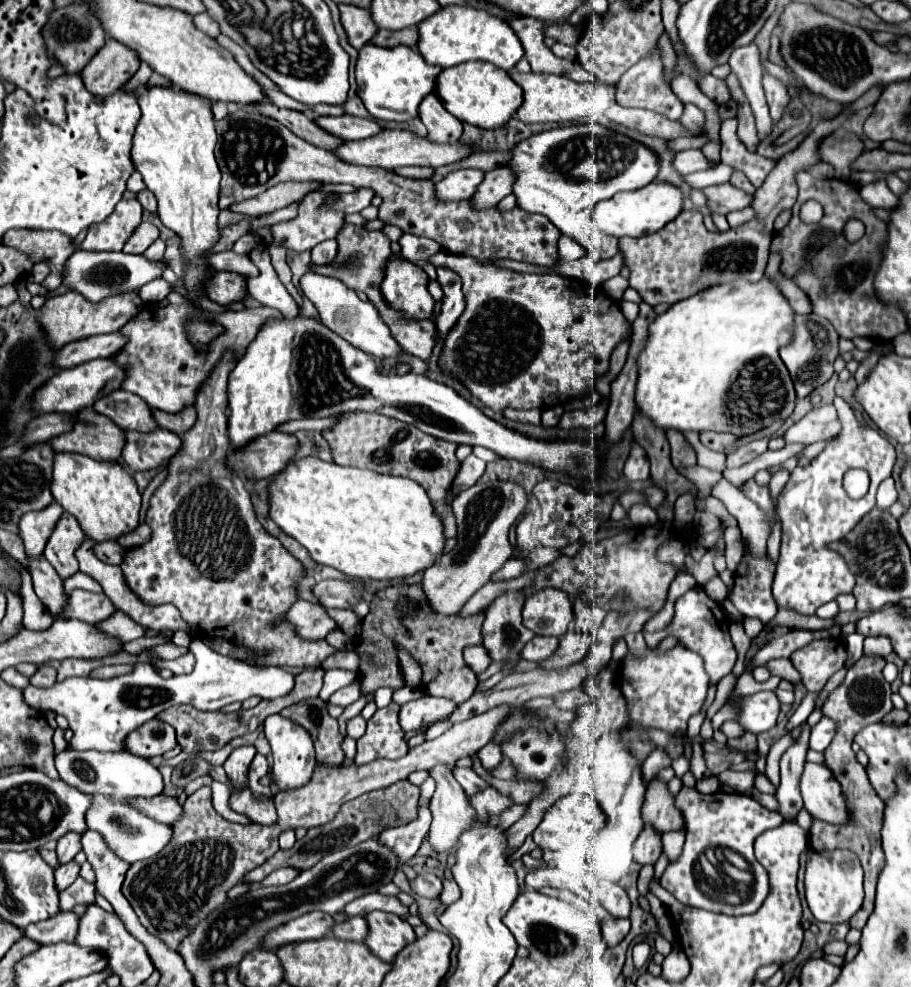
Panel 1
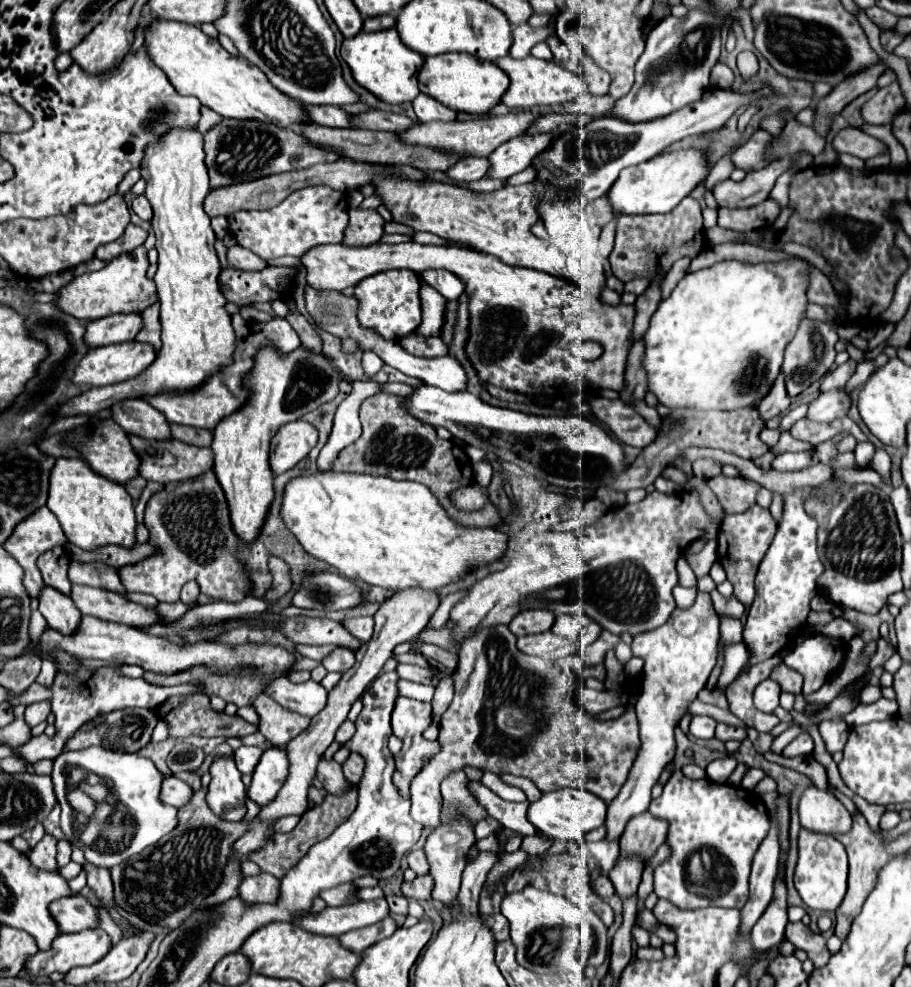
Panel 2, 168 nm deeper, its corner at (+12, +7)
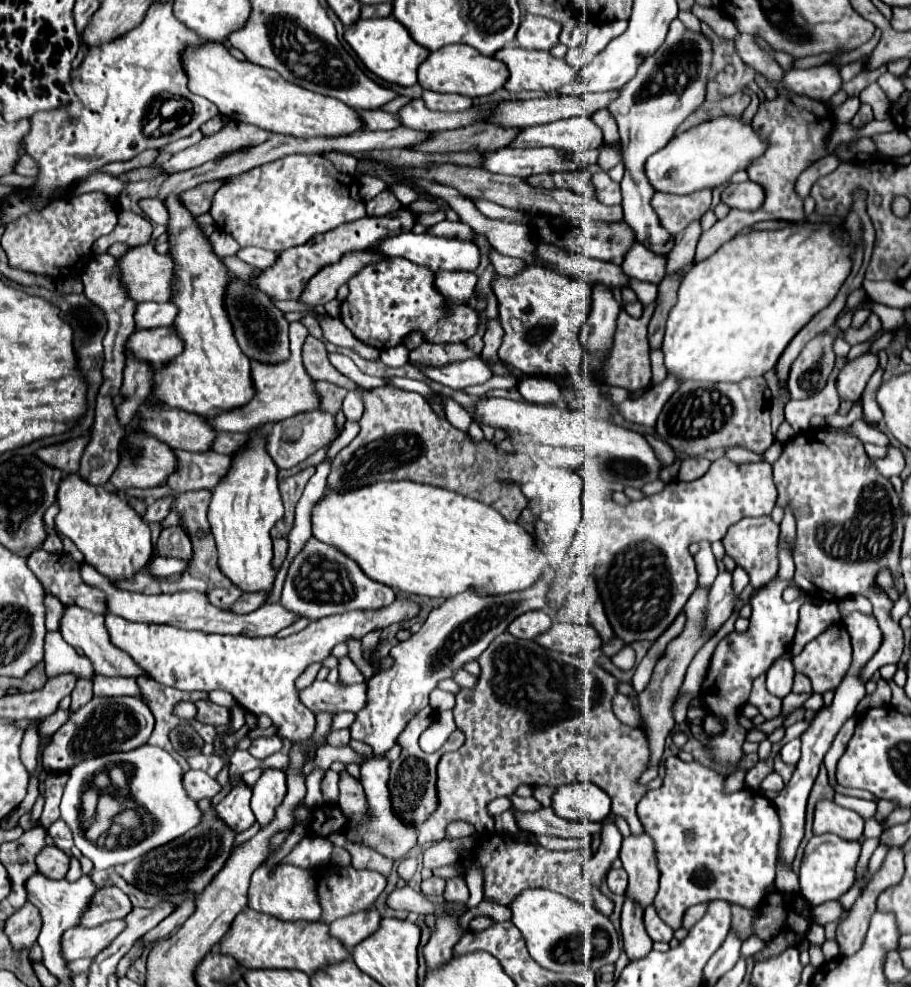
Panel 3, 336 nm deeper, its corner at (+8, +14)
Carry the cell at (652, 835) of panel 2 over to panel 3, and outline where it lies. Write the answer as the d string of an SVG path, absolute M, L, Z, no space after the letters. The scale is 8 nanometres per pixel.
M646 832L640 836L630 834L622 842L620 850L620 860L624 864L624 870L630 878L628 882L628 892L636 902L646 908L658 890L658 864L656 864L656 846L652 838L648 838Z

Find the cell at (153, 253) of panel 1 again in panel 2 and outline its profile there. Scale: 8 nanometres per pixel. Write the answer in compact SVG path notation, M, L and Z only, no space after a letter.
M140 245L134 251L122 253L120 257L112 259L104 269L76 277L70 285L66 285L58 293L60 295L58 307L68 311L68 315L86 321L94 321L114 313L142 313L148 305L154 305L158 301L156 285L152 279L146 277L146 271L148 271L148 255L146 249Z

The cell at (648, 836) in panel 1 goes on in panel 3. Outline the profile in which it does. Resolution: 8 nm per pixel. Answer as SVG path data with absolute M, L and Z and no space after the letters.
M630 896L624 898L622 906L622 940L630 960L640 960L652 950L652 940L644 928L644 910Z

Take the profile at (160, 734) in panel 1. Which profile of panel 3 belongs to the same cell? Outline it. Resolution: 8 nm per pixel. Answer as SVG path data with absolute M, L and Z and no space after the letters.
M118 696L118 698L92 698L80 710L70 714L68 722L52 736L52 742L44 748L44 768L48 772L66 772L84 758L102 756L108 752L134 750L148 742L154 730L154 716L142 698Z

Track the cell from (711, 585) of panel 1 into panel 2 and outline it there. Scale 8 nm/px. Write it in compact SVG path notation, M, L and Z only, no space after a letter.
M712 591L712 601L714 609L720 617L742 617L744 605L732 595L732 597L722 597L718 591Z

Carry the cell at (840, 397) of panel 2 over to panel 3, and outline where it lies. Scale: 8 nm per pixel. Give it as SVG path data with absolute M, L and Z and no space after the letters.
M866 352L862 356L858 356L856 360L848 362L840 370L838 382L836 382L840 400L858 402L862 392L864 392L864 388L866 388L866 382L870 380L870 376L876 370L876 366L878 366L878 356L870 354L870 352Z

